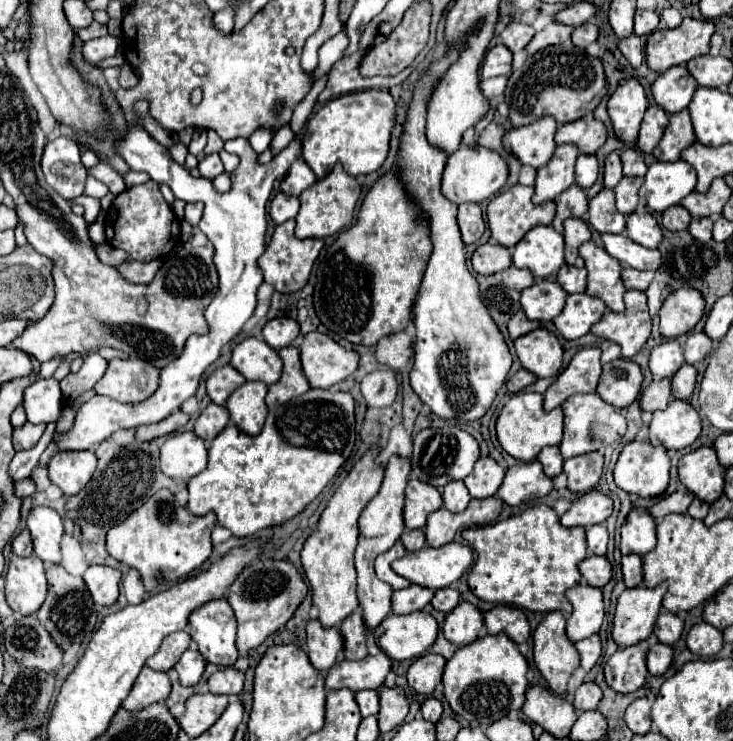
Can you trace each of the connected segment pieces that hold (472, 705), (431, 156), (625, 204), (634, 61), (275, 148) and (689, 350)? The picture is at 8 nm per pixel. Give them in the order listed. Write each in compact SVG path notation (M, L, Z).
M484 635L470 645L460 647L444 669L444 697L454 713L472 725L490 725L508 715L510 709L522 709L528 689L528 663L516 643L506 635Z
M456 49L446 51L430 65L428 73L416 85L400 139L396 165L398 173L402 175L402 183L430 217L430 239L434 247L414 305L416 343L410 385L414 393L422 399L422 403L432 409L434 415L442 419L476 421L490 409L500 387L504 385L512 367L512 355L494 319L490 319L490 313L478 297L478 281L470 275L466 267L464 241L456 223L458 205L446 199L440 189L442 171L448 155L432 147L424 133L426 101L438 77L442 77L448 65L454 63L456 55Z
M622 177L618 187L614 189L616 193L616 209L628 217L638 209L638 189L644 183L644 177Z
M630 35L628 39L620 41L618 45L620 45L622 55L630 61L630 65L632 65L634 69L640 69L642 61L644 61L644 53L642 53L642 39L640 39L638 35Z
M290 123L282 125L282 129L278 129L276 135L274 135L274 139L272 139L272 153L276 155L276 153L278 153L280 149L284 149L292 139L294 139L294 131L292 131Z
M694 331L694 333L688 335L688 341L684 345L684 359L686 359L686 363L698 365L700 361L704 361L704 357L710 351L712 351L712 341L710 341L710 337L706 333Z

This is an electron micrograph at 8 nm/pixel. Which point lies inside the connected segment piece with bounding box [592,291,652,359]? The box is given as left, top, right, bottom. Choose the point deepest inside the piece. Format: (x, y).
(630, 329)

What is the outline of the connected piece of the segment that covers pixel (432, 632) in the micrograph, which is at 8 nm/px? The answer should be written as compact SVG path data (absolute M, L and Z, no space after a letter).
M426 611L410 615L388 615L374 629L374 639L378 647L394 661L416 659L424 655L426 649L434 645L436 637L438 623Z

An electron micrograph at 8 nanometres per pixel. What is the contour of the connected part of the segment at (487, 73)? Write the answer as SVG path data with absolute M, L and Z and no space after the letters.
M496 45L492 47L482 63L482 79L498 77L498 75L508 75L512 71L512 53L506 45Z

